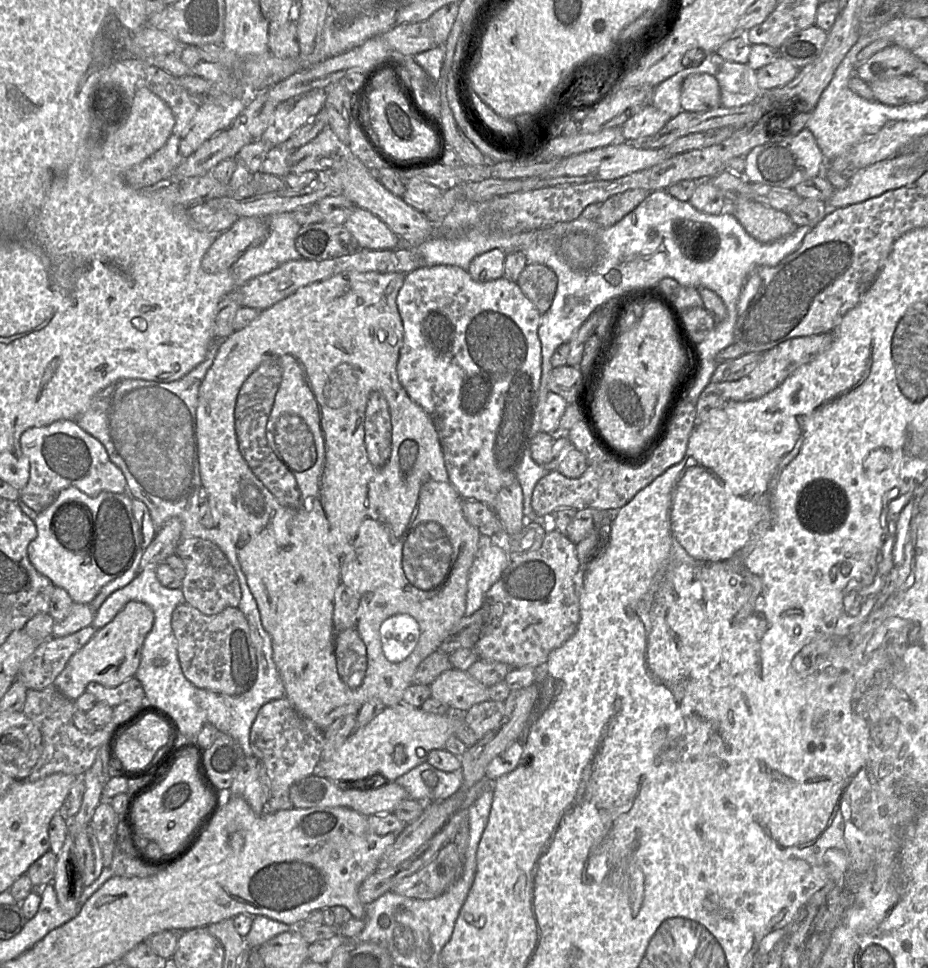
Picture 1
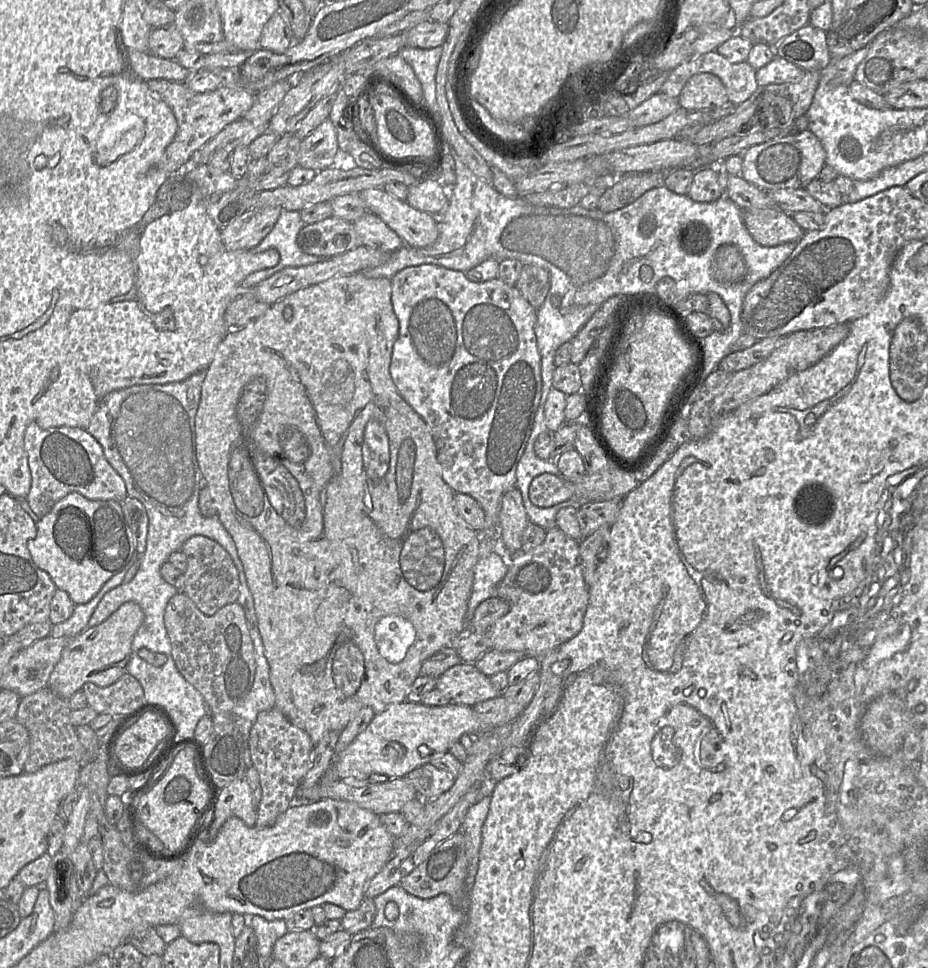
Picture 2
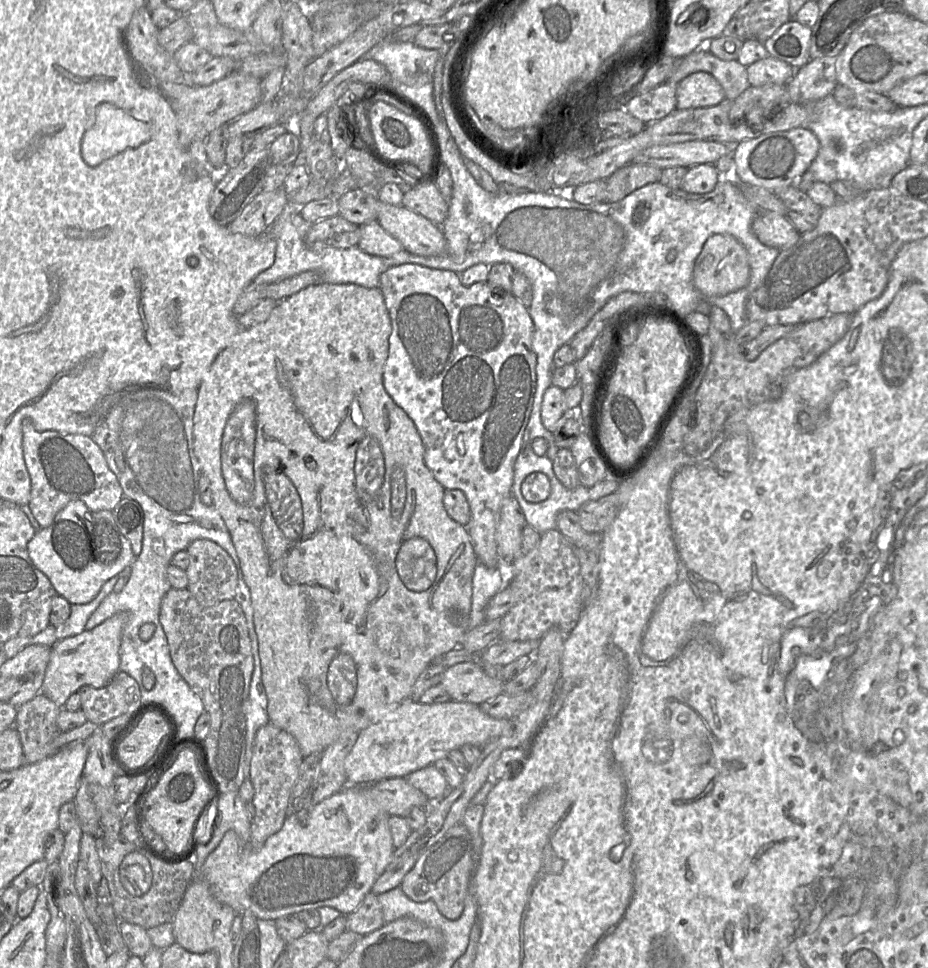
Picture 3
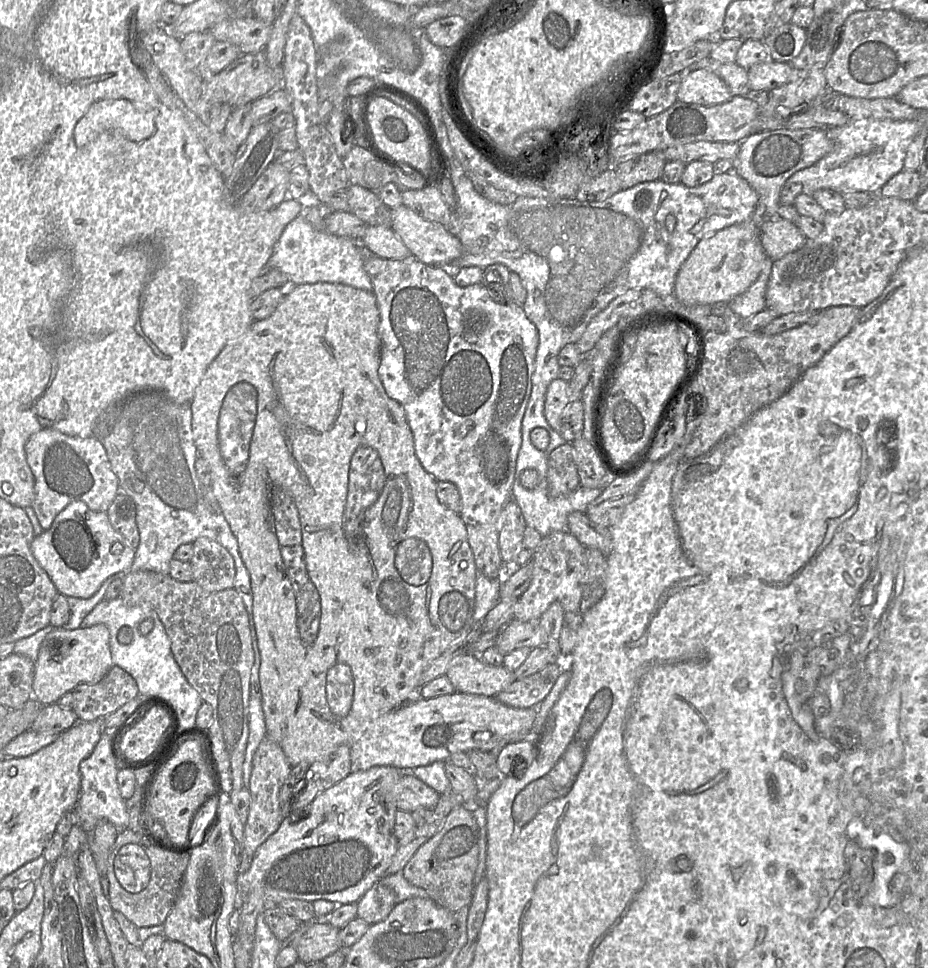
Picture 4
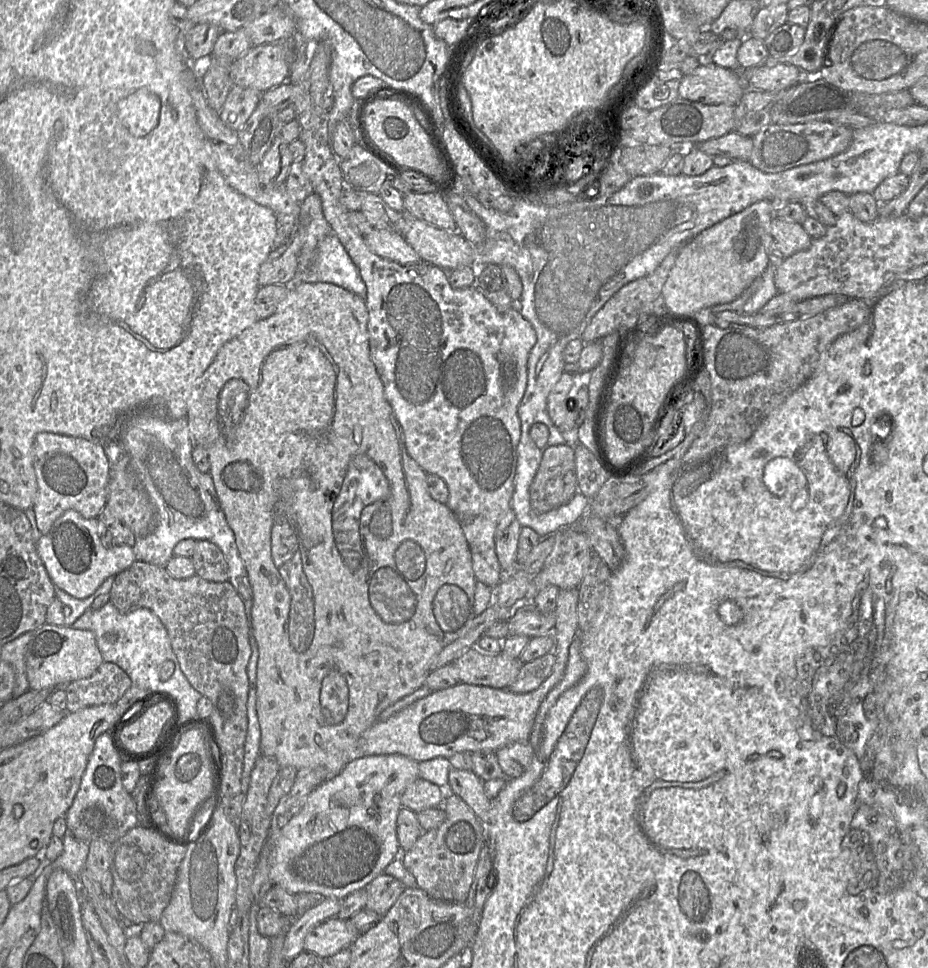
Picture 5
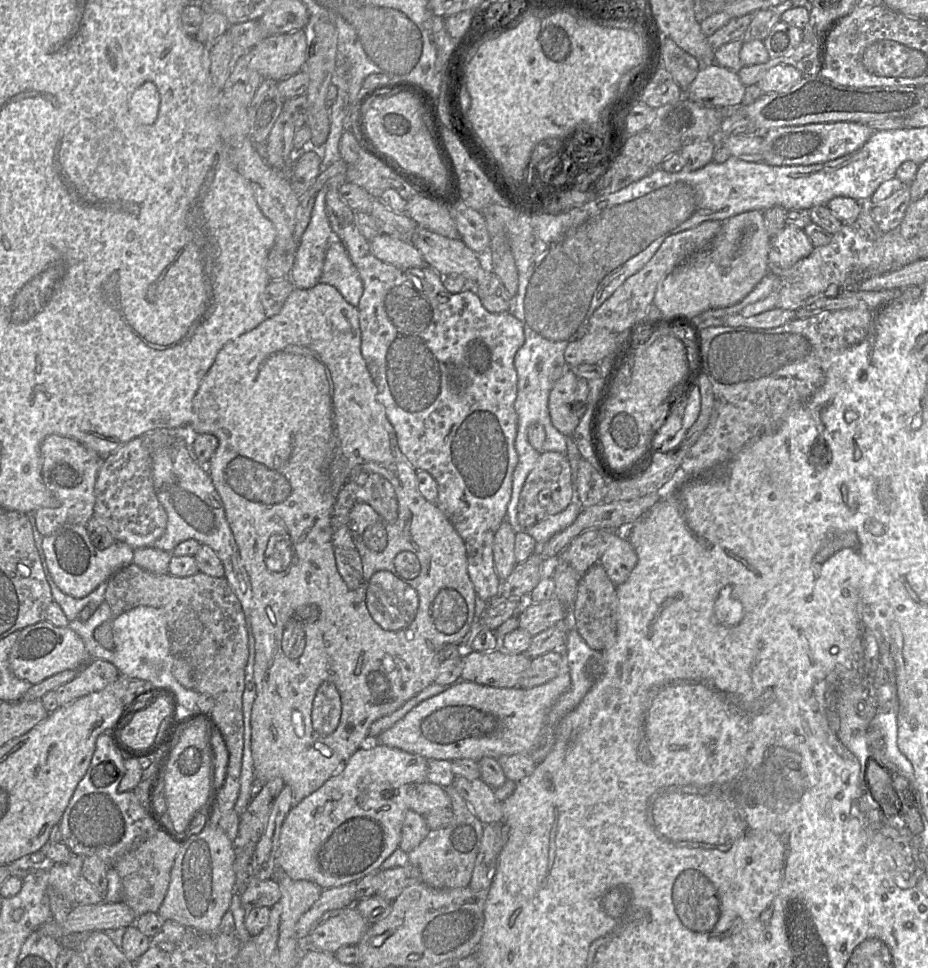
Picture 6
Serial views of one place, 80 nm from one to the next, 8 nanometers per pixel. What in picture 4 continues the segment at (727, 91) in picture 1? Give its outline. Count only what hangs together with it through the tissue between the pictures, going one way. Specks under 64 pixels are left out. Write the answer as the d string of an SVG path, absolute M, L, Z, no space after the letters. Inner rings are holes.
M710 56L691 65L694 69L709 69L716 73L728 86L732 96L746 96L750 91L748 69L734 63L721 63Z

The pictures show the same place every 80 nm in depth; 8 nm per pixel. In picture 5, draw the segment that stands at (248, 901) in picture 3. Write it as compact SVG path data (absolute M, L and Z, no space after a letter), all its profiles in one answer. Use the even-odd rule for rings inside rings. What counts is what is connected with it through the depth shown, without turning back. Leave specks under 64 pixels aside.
M398 754L360 756L349 762L339 774L317 786L302 809L280 830L270 869L273 885L280 886L292 895L315 893L339 900L365 889L400 856L397 816L402 808L404 790L419 778L418 767L417 761Z

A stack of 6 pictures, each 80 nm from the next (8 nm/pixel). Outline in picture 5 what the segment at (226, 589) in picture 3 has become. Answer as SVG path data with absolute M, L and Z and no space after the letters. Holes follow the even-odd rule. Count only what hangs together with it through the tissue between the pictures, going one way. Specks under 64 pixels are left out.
M196 540L191 556L195 574L211 582L229 580L228 564L221 549L208 540Z

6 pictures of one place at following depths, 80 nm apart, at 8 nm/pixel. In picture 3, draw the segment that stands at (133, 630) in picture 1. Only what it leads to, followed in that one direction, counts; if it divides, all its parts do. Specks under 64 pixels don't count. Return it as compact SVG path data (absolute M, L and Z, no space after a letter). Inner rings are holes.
M119 611L91 630L84 630L78 635L57 641L51 647L50 660L46 668L40 692L59 707L63 707L67 699L73 693L77 693L82 686L102 688L109 684L114 676L120 671L120 646L122 633L128 621L129 613L126 611Z

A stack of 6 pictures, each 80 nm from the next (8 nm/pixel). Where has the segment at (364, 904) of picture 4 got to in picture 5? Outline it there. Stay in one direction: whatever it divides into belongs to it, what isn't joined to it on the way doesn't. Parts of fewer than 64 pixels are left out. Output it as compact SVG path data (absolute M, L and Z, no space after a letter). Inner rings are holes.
M380 874L367 887L367 902L365 908L384 916L397 901L406 887L398 879Z

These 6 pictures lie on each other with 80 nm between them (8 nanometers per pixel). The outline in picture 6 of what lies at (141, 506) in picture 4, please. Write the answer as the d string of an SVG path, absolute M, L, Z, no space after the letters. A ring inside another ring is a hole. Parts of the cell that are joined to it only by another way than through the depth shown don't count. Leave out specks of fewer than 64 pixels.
M171 428L154 430L145 435L154 435L151 452L152 479L157 498L167 514L167 525L163 535L153 547L134 550L133 563L156 574L168 573L172 551L181 542L195 539L211 547L221 560L225 579L241 602L248 622L252 610L252 586L242 563L240 552L228 524L221 498L207 471L207 465L199 464L191 452L190 430Z

